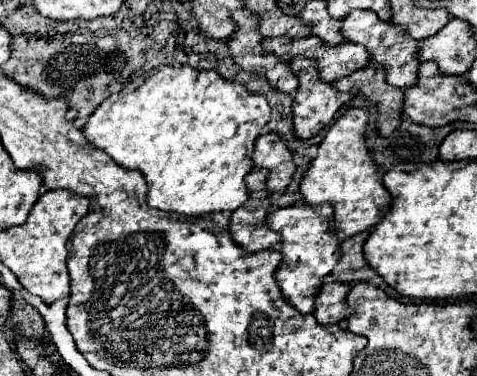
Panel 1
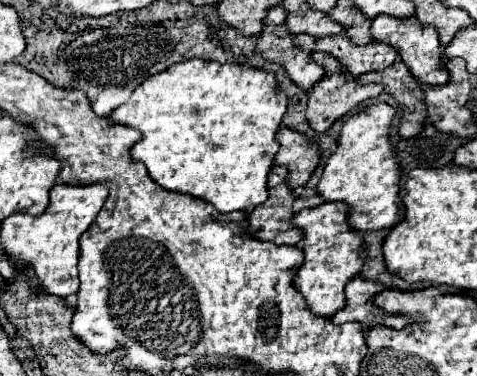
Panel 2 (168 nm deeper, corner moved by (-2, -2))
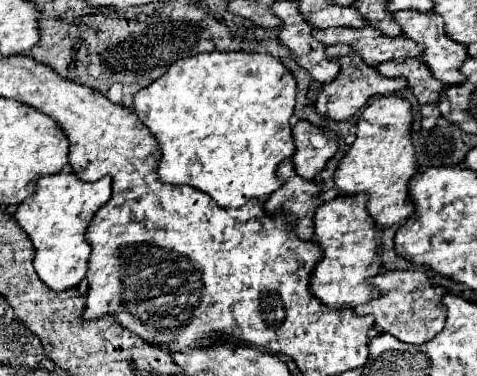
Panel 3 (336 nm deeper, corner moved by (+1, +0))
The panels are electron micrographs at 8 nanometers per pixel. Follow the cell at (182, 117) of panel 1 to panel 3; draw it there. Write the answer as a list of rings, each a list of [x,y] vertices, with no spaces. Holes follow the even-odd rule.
[[[203,52],[203,54],[195,54],[191,58],[185,58],[185,60],[177,60],[159,80],[155,80],[147,88],[139,90],[133,96],[133,106],[131,106],[131,110],[139,116],[139,120],[151,130],[151,134],[159,142],[159,148],[161,148],[161,158],[159,158],[159,166],[157,166],[159,180],[165,184],[193,186],[193,188],[209,194],[221,208],[239,208],[251,198],[265,202],[269,194],[279,190],[279,186],[283,182],[277,180],[275,168],[281,160],[291,158],[295,152],[295,148],[293,148],[295,144],[293,144],[293,136],[291,136],[291,124],[289,124],[293,108],[295,108],[295,80],[289,74],[289,70],[279,62],[279,58],[273,58],[267,54],[247,54],[247,52]]]

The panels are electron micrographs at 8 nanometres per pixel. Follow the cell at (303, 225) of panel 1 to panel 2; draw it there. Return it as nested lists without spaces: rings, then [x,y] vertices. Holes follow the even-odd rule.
[[[326,202],[316,208],[302,210],[294,216],[294,224],[304,230],[304,264],[298,270],[294,286],[306,298],[308,308],[324,318],[330,318],[344,308],[344,286],[358,276],[364,264],[364,238],[348,224],[348,204]]]

